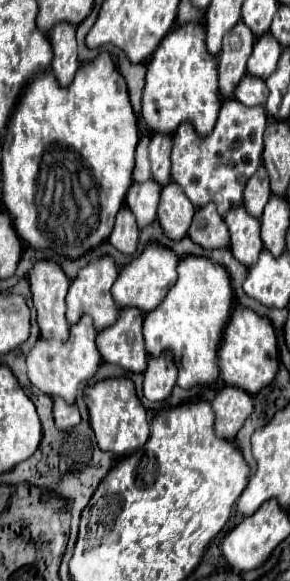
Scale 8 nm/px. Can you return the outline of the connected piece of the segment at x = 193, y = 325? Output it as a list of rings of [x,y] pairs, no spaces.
[[[183,257],[177,265],[177,283],[169,289],[165,301],[151,313],[145,315],[143,335],[145,349],[151,357],[169,351],[177,357],[179,379],[177,385],[183,389],[211,385],[219,377],[217,349],[223,337],[223,329],[233,309],[233,289],[225,267],[213,263],[207,257]]]

